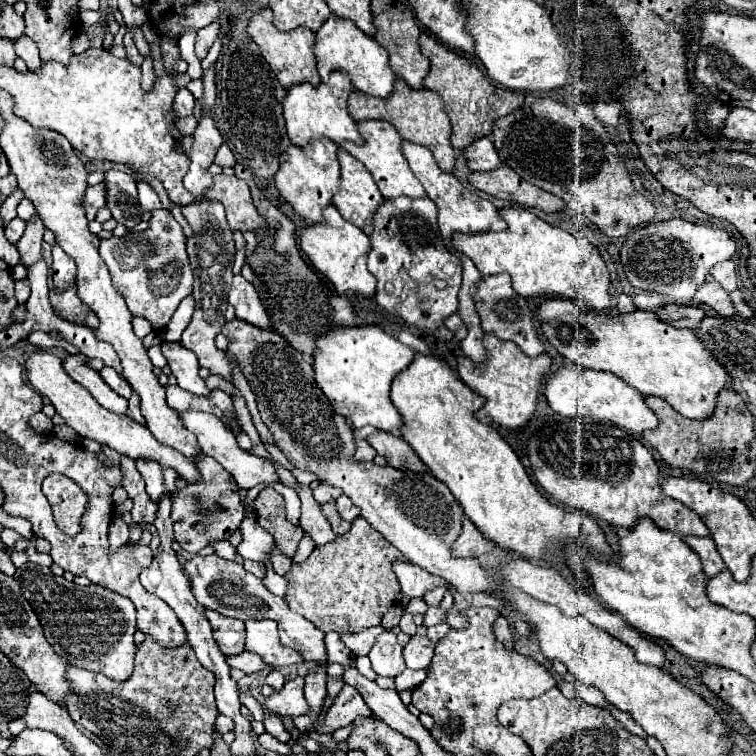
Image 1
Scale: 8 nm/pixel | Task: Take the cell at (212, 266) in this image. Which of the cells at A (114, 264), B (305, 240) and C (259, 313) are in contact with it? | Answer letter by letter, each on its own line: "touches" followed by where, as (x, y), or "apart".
A: touches (190, 265)
B: apart
C: touches (229, 289)

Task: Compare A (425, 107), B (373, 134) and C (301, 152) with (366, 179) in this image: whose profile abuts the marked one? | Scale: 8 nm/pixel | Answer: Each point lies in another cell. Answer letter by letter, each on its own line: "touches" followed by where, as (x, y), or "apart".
A: apart
B: touches (366, 169)
C: touches (339, 174)

